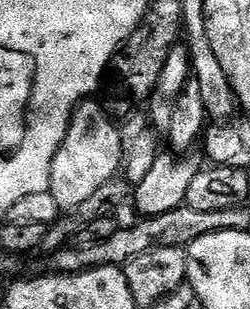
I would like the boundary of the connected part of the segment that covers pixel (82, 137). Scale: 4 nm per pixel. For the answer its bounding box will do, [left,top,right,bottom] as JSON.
[48,98,125,210]

